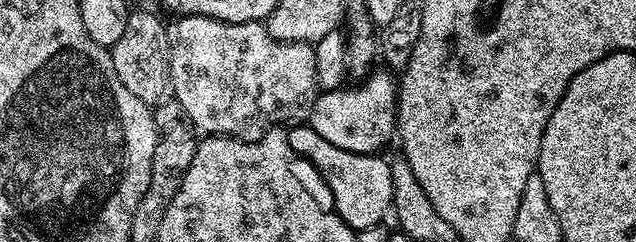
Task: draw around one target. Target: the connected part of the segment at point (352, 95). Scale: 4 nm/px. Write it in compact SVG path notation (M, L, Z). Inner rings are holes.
M371 72L354 86L340 89L328 89L319 92L310 108L308 123L316 135L324 135L328 143L344 147L344 151L353 153L377 154L389 143L396 133L396 110L398 108L398 90L396 81L386 73Z

